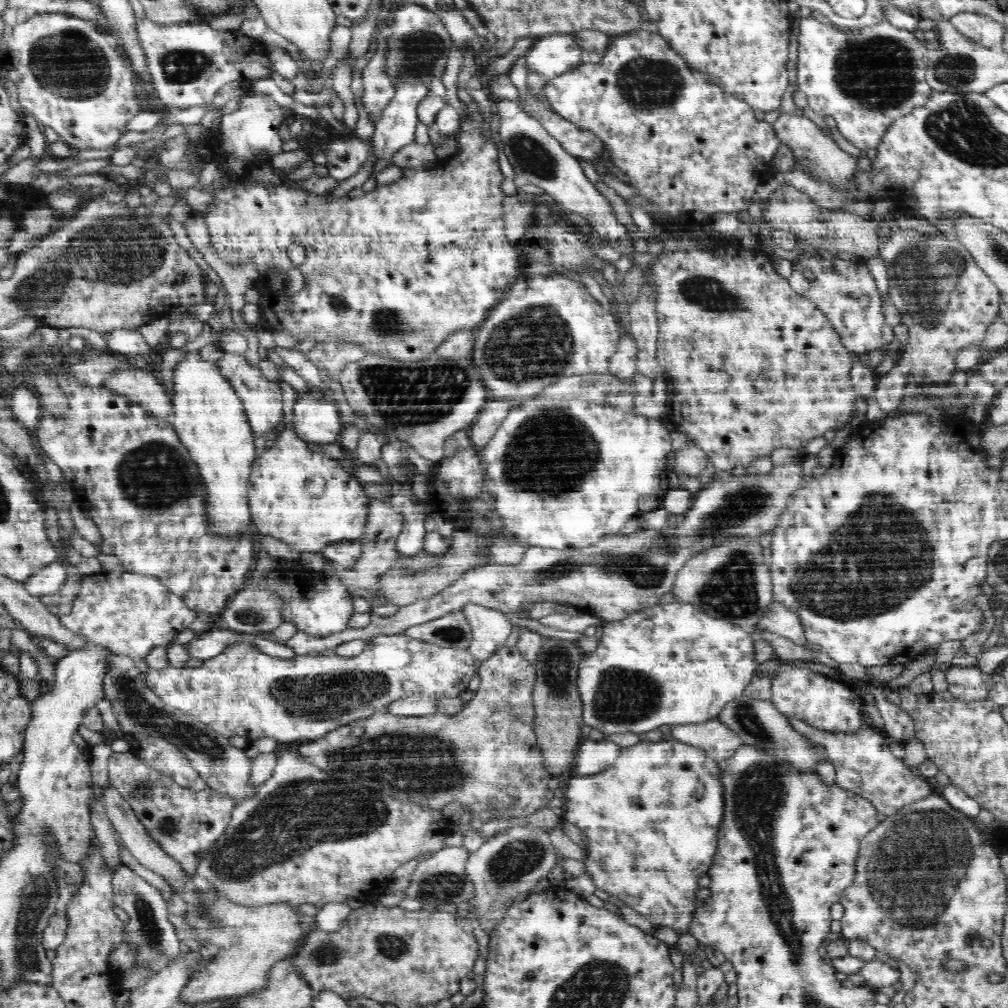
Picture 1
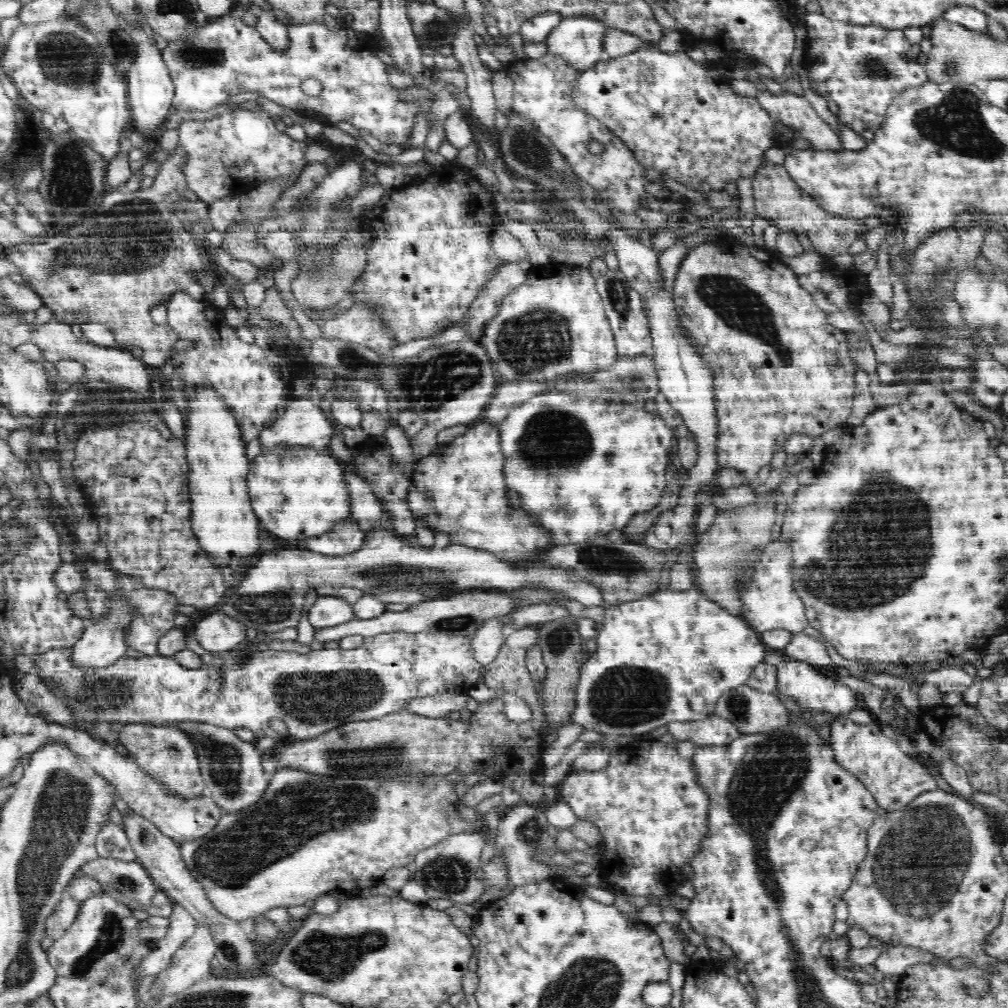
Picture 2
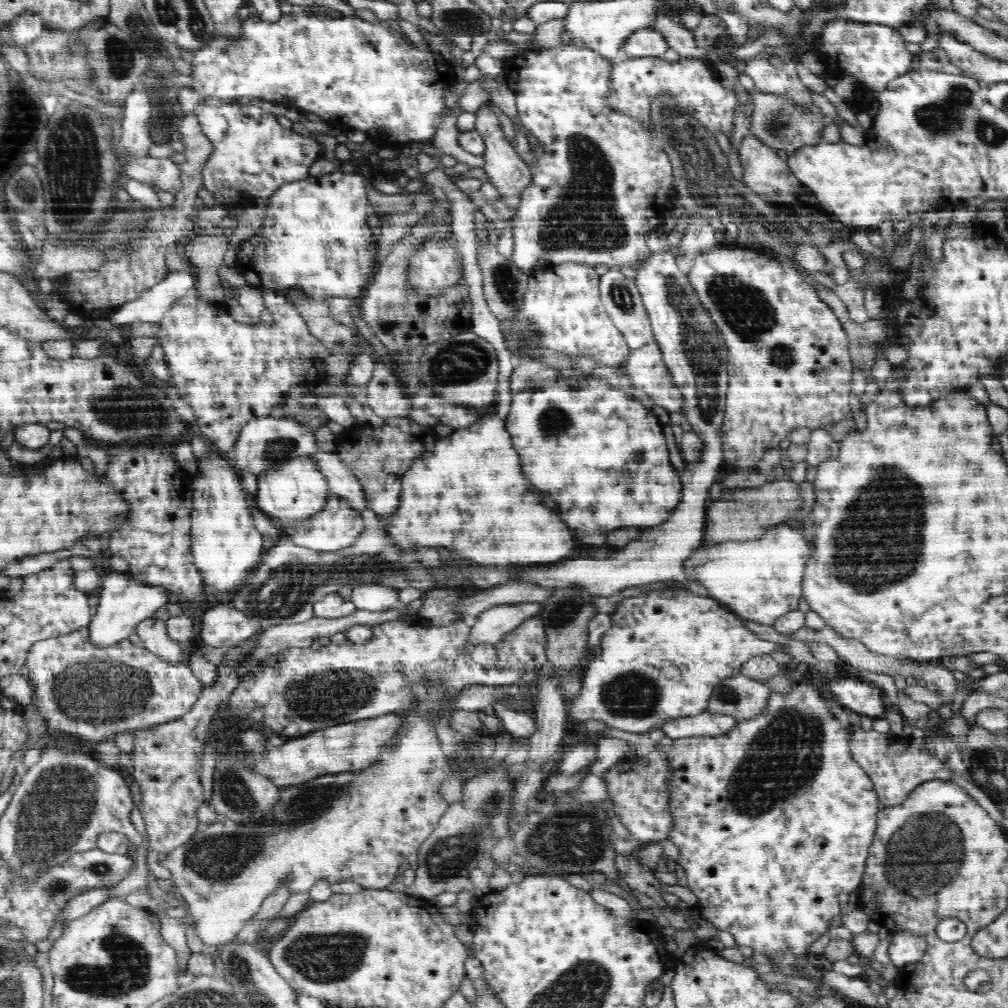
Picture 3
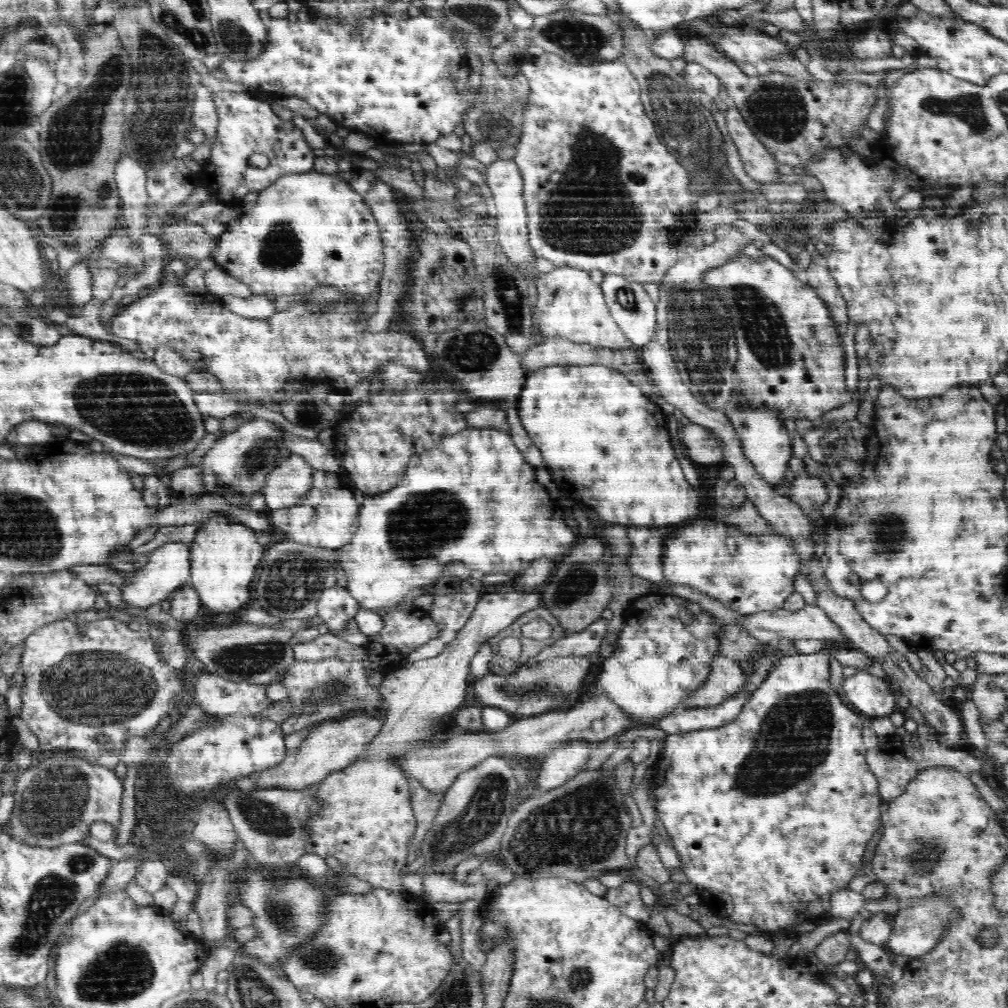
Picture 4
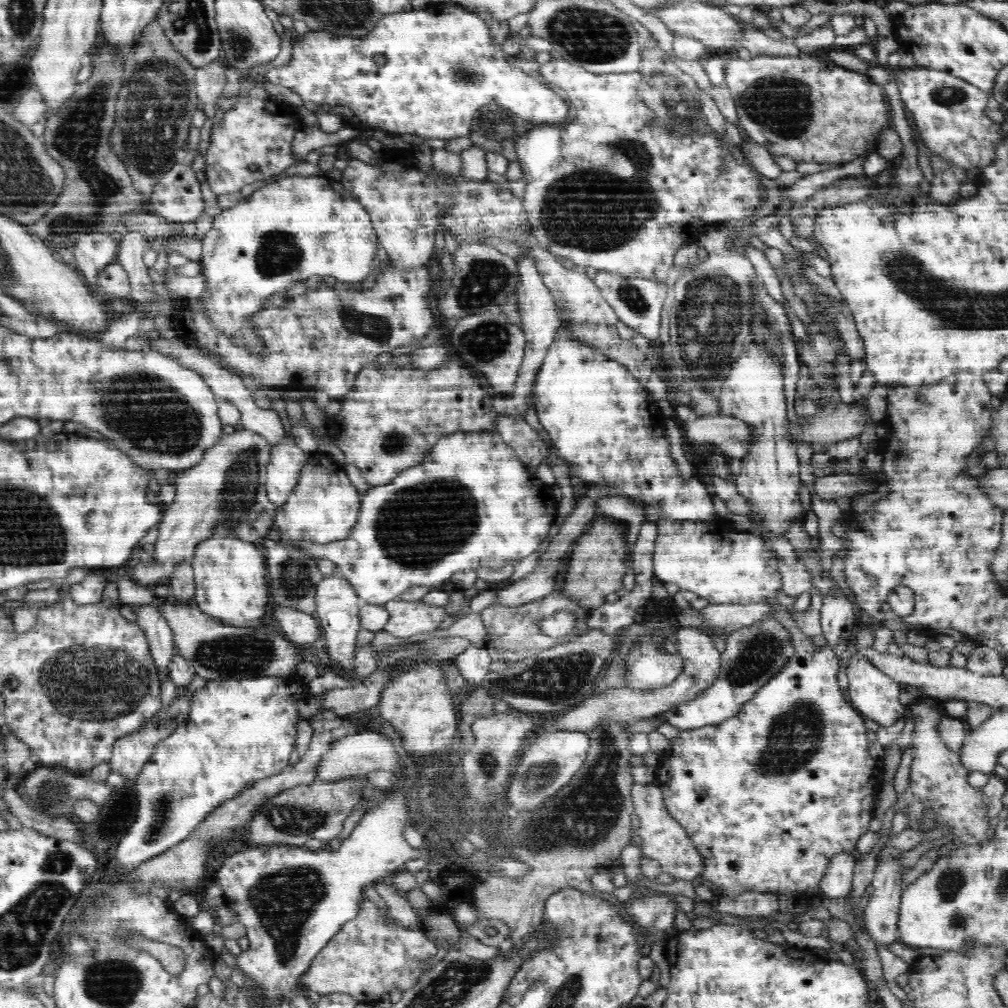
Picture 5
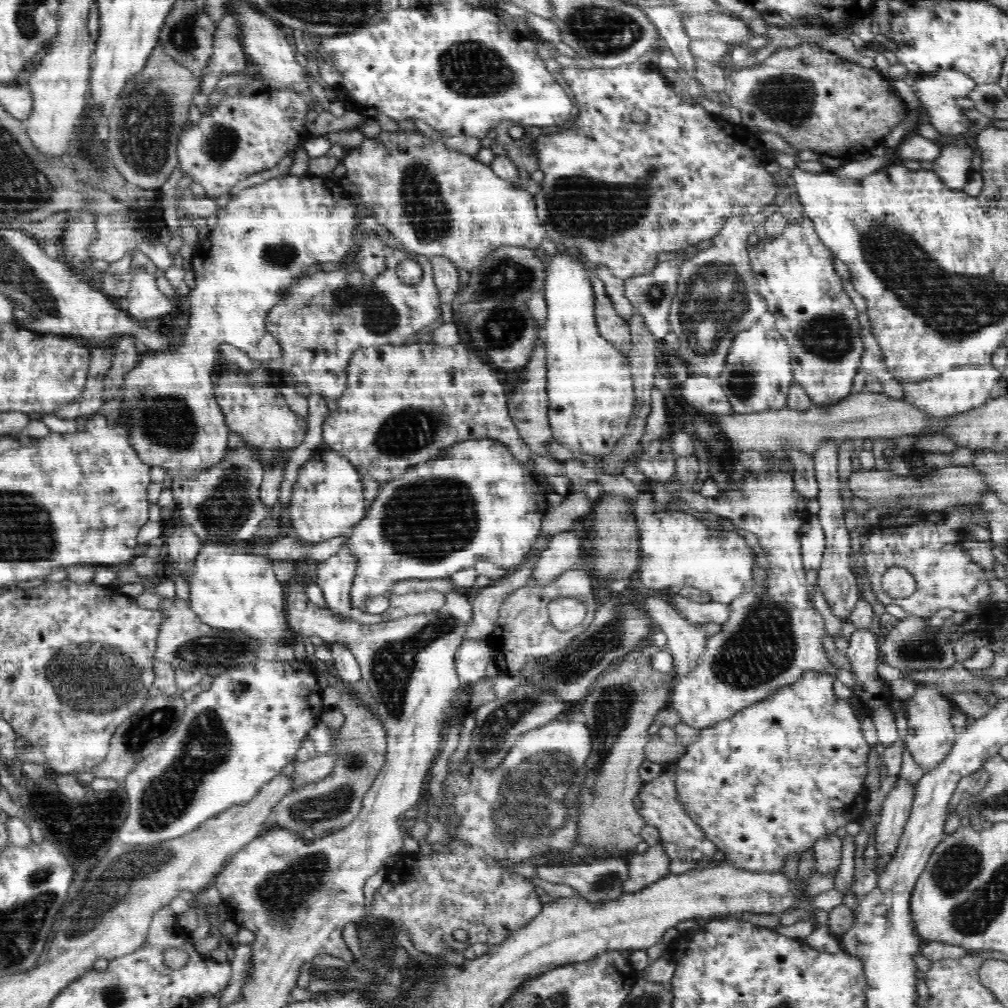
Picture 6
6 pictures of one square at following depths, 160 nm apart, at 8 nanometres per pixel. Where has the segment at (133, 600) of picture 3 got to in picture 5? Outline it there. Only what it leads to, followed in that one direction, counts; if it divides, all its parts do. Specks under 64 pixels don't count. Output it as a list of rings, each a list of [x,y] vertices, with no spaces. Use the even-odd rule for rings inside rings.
[[[237,427],[232,434],[222,433],[218,442],[205,452],[200,463],[186,471],[178,472],[174,503],[165,507],[163,520],[155,529],[159,535],[154,544],[154,560],[147,563],[133,562],[134,570],[132,570],[131,579],[149,587],[167,583],[177,565],[184,562],[191,563],[198,544],[209,539],[212,534],[233,535],[232,533],[235,533],[234,526],[238,524],[252,526],[258,516],[264,513],[274,516],[278,507],[274,507],[274,504],[270,503],[265,488],[266,466],[270,462],[271,448],[272,445],[262,435],[246,428]]]

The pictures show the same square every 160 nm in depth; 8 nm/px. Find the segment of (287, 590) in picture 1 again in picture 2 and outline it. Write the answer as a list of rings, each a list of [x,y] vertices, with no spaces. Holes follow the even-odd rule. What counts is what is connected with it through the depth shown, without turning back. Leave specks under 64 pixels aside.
[[[318,595],[307,617],[314,629],[324,629],[345,624],[355,618],[353,605],[334,595]]]

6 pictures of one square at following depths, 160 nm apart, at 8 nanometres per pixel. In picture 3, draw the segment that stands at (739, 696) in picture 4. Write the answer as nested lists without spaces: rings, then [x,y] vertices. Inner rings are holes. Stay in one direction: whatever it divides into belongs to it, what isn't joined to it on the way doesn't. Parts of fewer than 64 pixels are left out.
[[[700,712],[698,716],[684,716],[662,724],[662,731],[673,740],[690,736],[720,736],[734,728],[737,720],[726,714]]]

